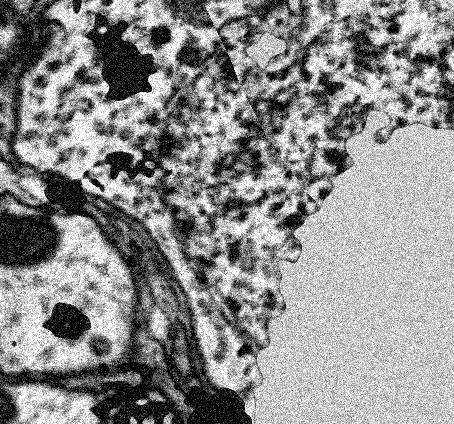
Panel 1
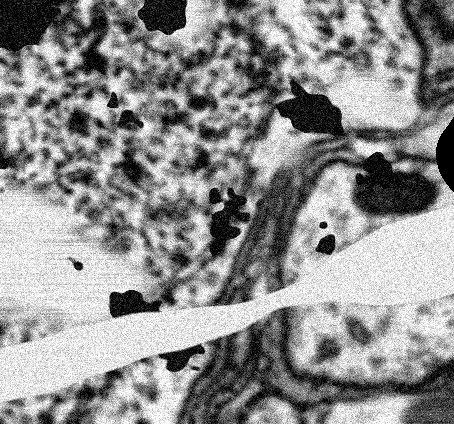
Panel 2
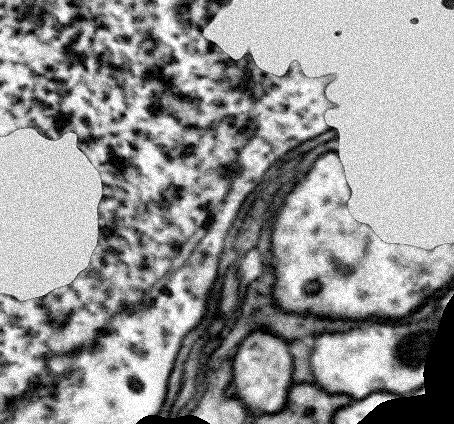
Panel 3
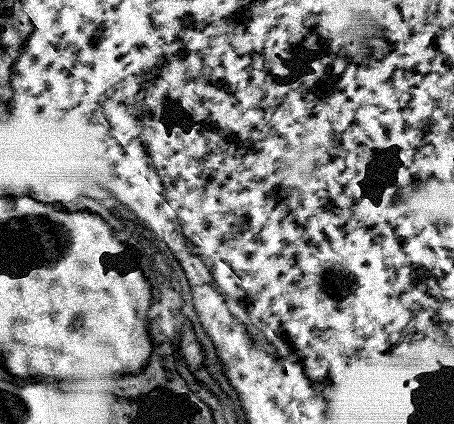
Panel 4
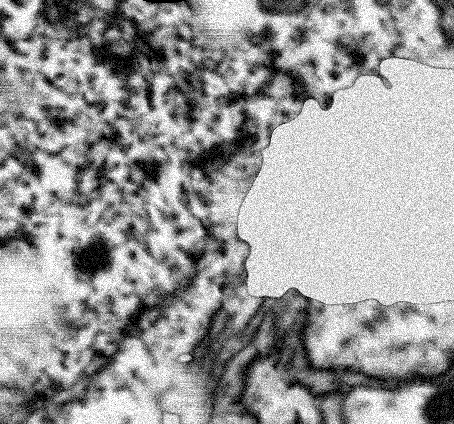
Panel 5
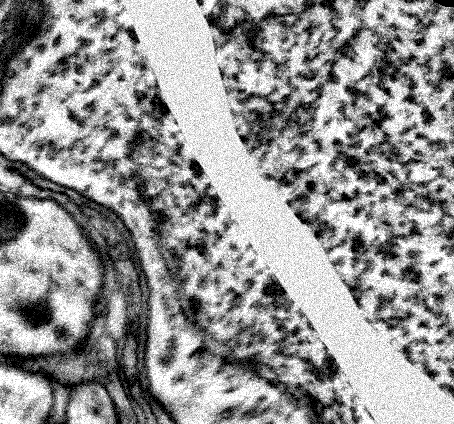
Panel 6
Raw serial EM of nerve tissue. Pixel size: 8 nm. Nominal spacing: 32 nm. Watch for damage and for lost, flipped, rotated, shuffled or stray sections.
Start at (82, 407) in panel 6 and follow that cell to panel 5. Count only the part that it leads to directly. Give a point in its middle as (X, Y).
(273, 393)

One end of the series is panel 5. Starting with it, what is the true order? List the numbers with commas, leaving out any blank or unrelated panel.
5, 4, 2, 3, 1, 6

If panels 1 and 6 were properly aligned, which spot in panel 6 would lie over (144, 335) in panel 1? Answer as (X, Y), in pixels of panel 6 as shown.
(103, 327)

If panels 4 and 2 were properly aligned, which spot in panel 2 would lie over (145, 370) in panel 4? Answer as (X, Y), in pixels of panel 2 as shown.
(286, 374)

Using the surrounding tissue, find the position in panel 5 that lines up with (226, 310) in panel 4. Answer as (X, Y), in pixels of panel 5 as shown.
(233, 299)

